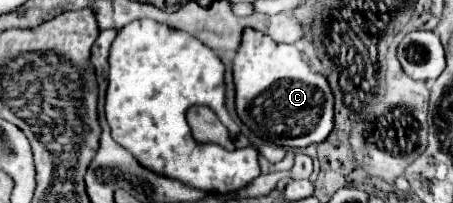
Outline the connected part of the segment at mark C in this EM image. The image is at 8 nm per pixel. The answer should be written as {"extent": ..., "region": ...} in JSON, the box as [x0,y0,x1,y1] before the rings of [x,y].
{"extent":[233,28,333,148],"region":[[[245,28],[241,34],[241,46],[233,58],[233,82],[235,82],[235,110],[241,122],[261,140],[281,144],[299,144],[283,148],[305,148],[309,144],[323,142],[333,130],[333,96],[325,76],[315,74],[301,60],[299,50],[293,44],[277,44],[267,34],[253,28]]]}

